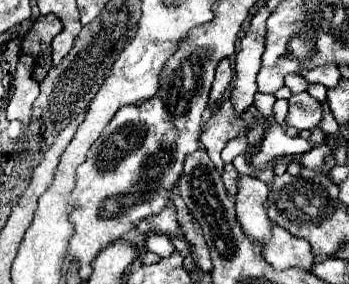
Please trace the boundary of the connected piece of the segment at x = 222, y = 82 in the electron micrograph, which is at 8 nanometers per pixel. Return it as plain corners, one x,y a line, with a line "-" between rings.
223,59
223,61
219,63
219,67
217,67
217,73
215,73
215,81
213,81
211,95
209,95
209,107
213,107
213,105
223,97
223,93
227,91
231,79
233,79
231,61
229,61
229,59

